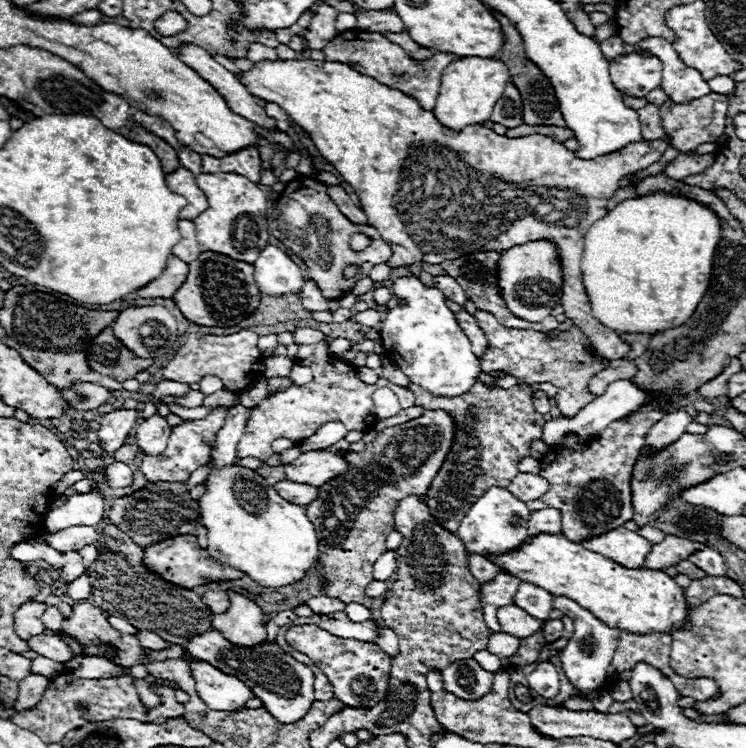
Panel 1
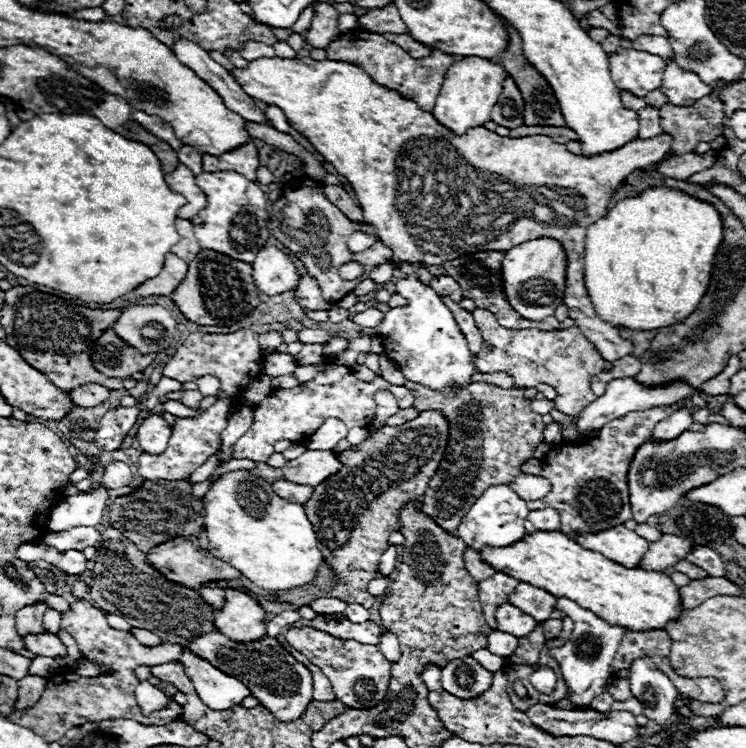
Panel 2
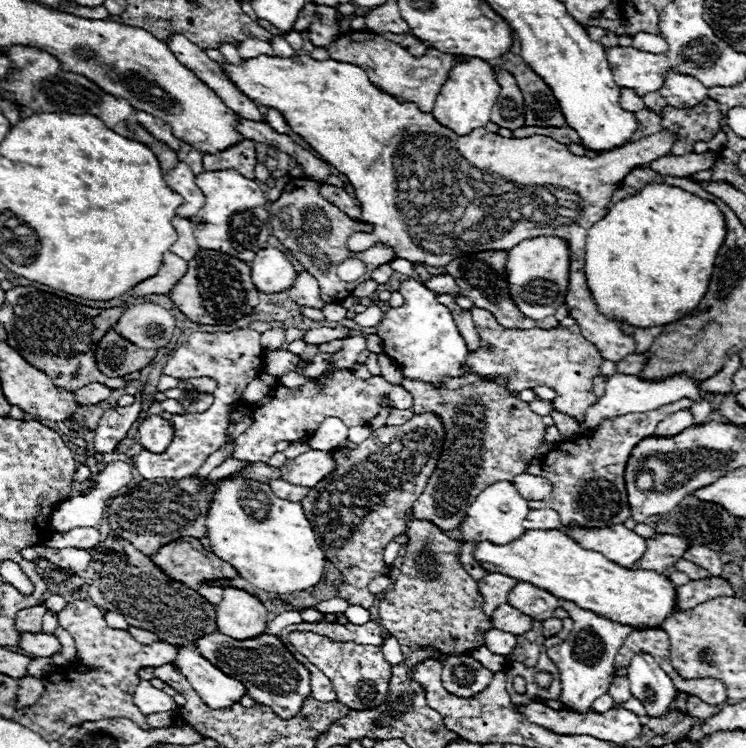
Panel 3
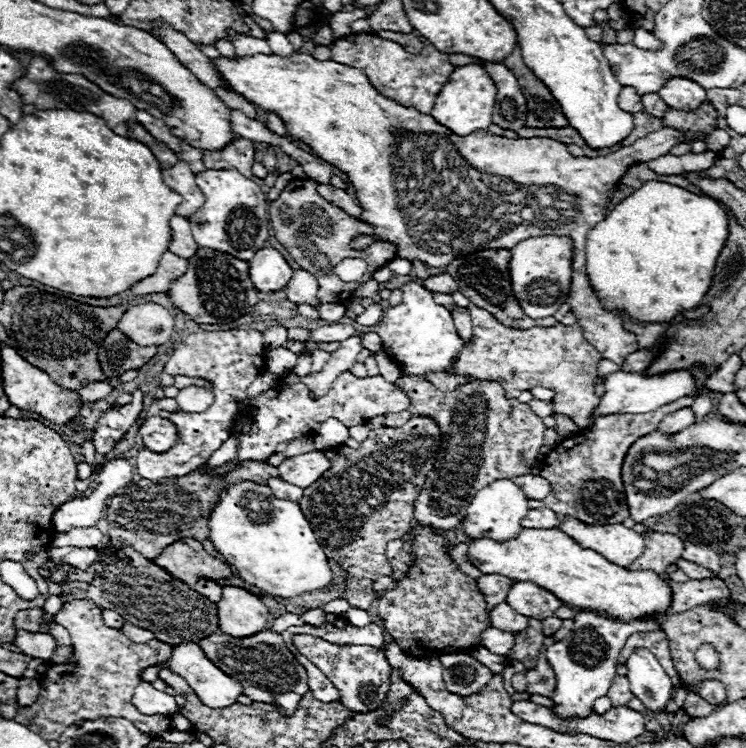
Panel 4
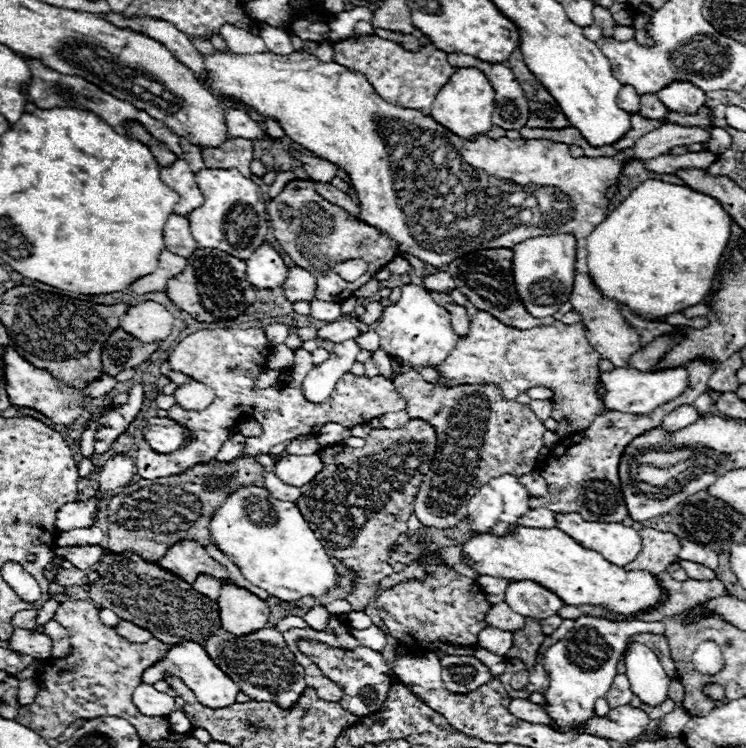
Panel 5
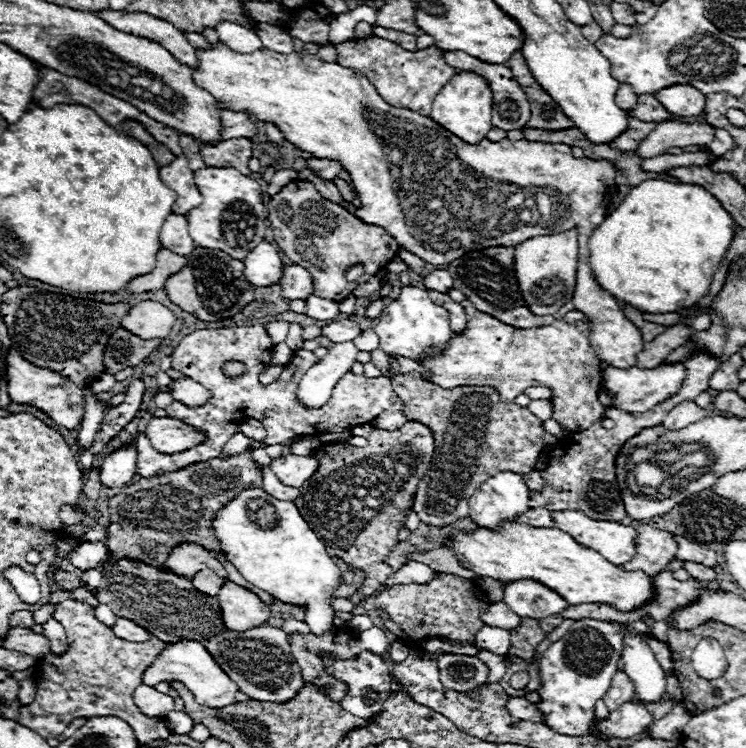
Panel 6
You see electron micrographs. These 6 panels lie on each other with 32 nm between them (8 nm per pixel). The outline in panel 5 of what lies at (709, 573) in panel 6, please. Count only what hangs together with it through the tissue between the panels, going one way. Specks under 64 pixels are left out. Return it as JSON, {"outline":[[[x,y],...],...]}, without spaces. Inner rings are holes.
{"outline":[[[678,562],[682,570],[686,570],[686,574],[690,574],[692,580],[712,580],[714,572],[706,566],[700,566],[696,562]]]}

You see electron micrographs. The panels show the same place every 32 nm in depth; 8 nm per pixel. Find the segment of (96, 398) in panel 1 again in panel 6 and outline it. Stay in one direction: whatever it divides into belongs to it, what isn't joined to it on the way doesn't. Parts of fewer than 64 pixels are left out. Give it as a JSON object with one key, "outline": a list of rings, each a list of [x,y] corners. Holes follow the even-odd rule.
{"outline":[[[102,374],[102,376],[100,376],[100,380],[92,382],[88,388],[98,396],[98,394],[102,394],[102,392],[112,390],[112,386],[114,386],[114,384],[116,384],[116,378],[114,378],[114,376],[110,376],[110,374]]]}

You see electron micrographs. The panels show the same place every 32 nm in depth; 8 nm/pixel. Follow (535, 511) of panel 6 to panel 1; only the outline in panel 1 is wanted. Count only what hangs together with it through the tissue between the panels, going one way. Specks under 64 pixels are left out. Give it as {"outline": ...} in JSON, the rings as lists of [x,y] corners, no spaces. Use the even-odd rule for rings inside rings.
{"outline":[[[544,508],[530,514],[528,534],[562,534],[562,514],[556,508]]]}

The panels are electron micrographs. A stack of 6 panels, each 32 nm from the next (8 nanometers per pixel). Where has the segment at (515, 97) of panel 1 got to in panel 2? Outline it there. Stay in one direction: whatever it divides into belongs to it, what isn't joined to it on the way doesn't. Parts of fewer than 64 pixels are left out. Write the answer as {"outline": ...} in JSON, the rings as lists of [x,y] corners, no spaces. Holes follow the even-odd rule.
{"outline":[[[510,76],[504,80],[502,98],[498,98],[498,106],[492,110],[492,122],[506,128],[518,128],[524,124],[524,100]]]}

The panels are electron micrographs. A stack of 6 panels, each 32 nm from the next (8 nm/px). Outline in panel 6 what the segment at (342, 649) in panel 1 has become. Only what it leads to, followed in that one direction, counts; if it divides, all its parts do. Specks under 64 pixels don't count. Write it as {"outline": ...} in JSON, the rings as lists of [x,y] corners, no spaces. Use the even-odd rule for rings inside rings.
{"outline":[[[364,650],[358,656],[348,660],[334,660],[330,656],[320,656],[320,658],[322,658],[322,664],[326,666],[326,674],[348,684],[348,694],[340,702],[342,706],[346,706],[346,710],[350,710],[350,714],[358,714],[360,718],[368,720],[382,710],[382,704],[388,700],[388,694],[392,690],[392,672],[382,656],[376,656]]]}

